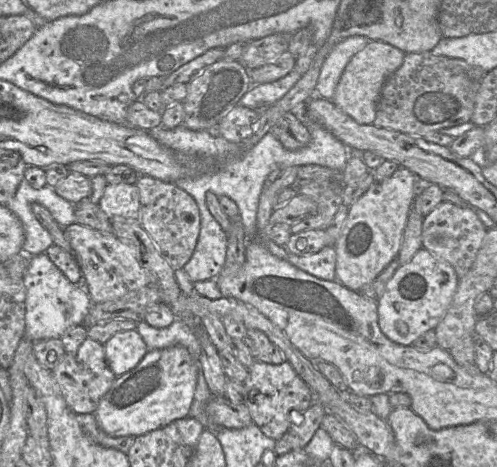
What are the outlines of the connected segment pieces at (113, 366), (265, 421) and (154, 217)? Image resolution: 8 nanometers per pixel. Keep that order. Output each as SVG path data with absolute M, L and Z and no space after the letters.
M136 330L118 332L103 346L107 364L116 377L134 369L149 351Z
M254 361L243 383L246 389L245 405L253 423L268 437L278 441L289 430L292 423L302 420L305 411L316 401L306 382L296 373L288 361L268 364Z
M139 176L135 183L139 192L139 222L160 254L176 270L190 260L200 231L200 215L196 201L174 182L151 176Z

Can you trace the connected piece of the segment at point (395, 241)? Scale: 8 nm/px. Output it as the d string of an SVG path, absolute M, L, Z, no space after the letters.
M399 167L389 178L373 183L367 192L348 208L342 234L335 243L337 281L359 292L397 258L411 204L416 195L416 175L405 167Z

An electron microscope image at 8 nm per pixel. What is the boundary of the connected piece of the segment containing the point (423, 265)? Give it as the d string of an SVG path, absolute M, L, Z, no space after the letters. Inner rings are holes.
M425 248L419 249L408 263L396 270L377 300L378 323L382 333L397 344L413 345L425 332L436 329L453 301L459 281L455 269L447 261ZM398 321L408 325L407 334L397 331Z

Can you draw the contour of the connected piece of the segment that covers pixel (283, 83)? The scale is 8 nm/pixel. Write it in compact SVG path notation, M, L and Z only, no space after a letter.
M293 69L283 78L270 83L253 85L238 105L260 110L281 99L300 79L302 74Z

